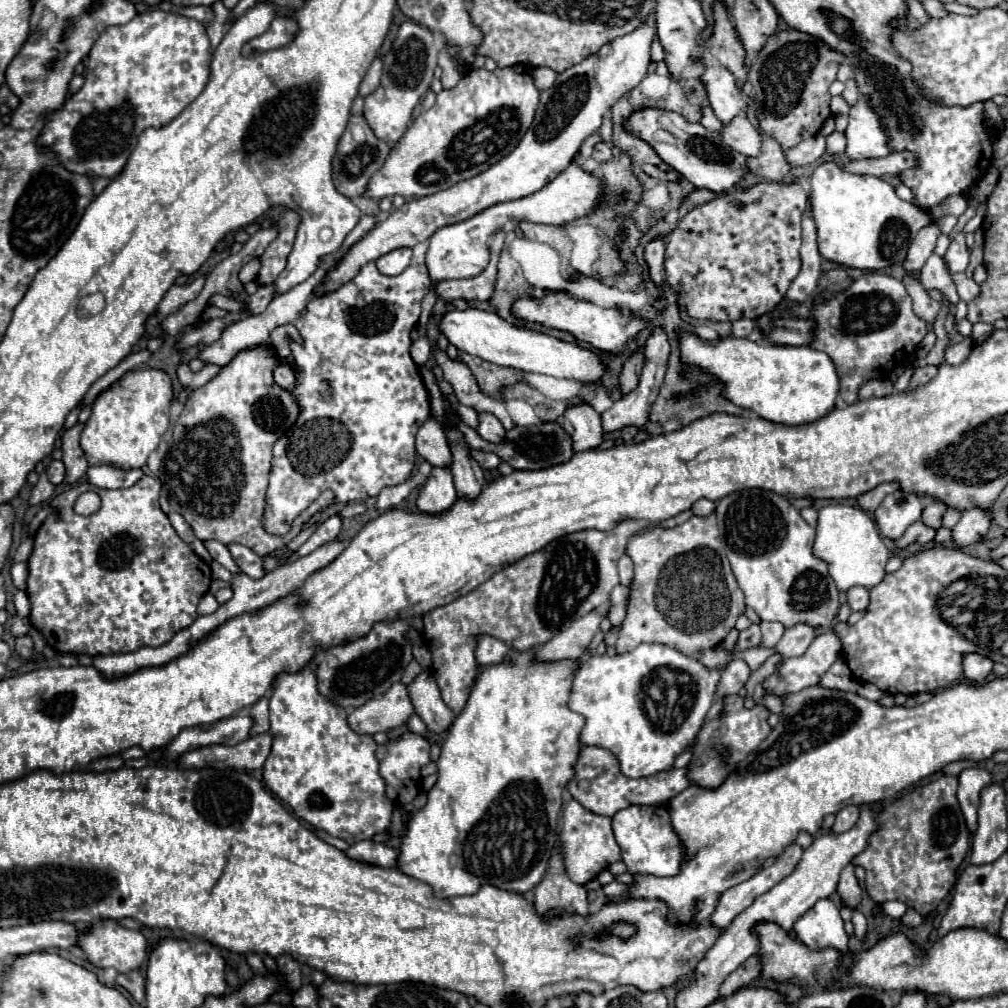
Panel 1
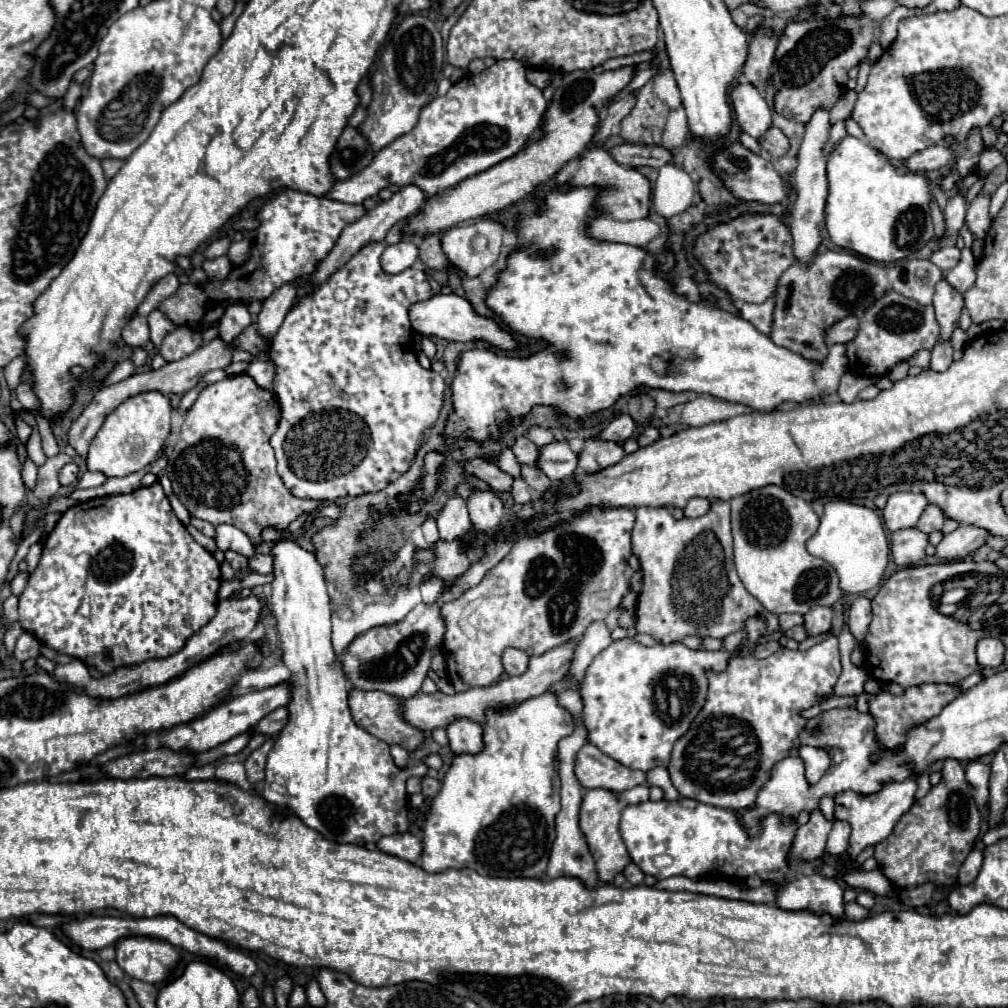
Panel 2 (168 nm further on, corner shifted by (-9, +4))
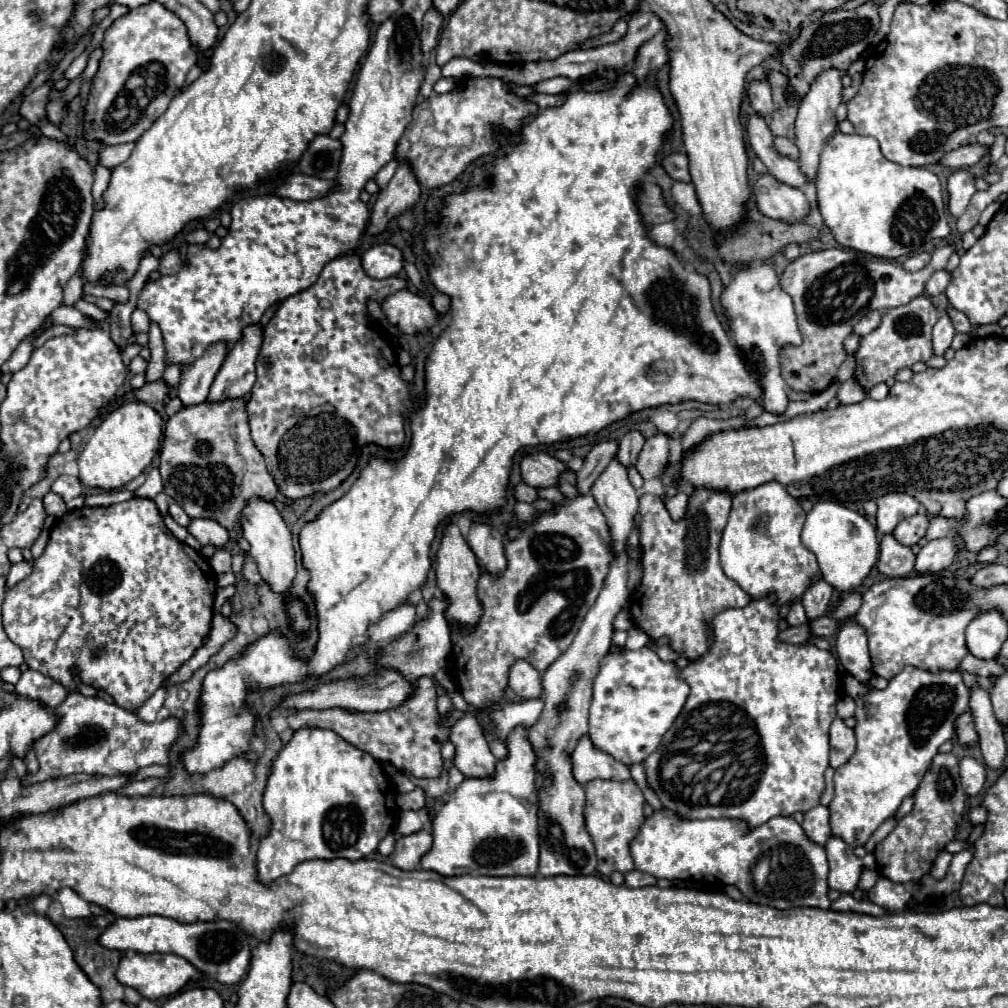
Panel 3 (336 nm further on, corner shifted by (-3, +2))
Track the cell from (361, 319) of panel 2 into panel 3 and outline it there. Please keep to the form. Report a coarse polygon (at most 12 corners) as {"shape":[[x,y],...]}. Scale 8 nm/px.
{"shape":[[328,263],[268,321],[248,401],[282,495],[334,491],[414,405],[370,325],[404,279]]}

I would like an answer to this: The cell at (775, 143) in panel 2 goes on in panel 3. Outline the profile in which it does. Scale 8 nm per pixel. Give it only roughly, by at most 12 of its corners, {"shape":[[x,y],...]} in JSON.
{"shape":[[776,137],[774,147],[780,155],[798,159],[798,147],[786,137]]}

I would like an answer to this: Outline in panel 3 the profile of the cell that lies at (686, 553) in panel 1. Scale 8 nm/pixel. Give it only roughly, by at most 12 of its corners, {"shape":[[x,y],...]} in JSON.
{"shape":[[642,495],[634,625],[692,661],[752,601],[720,567],[732,495]]}

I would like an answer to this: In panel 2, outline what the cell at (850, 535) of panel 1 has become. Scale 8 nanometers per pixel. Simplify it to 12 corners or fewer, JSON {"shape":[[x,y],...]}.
{"shape":[[848,501],[824,505],[806,541],[840,589],[864,595],[890,559],[878,513]]}

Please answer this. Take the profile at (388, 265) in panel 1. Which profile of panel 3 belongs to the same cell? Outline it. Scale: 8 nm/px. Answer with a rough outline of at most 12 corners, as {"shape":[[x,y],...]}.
{"shape":[[390,243],[364,251],[362,267],[386,279],[404,267],[402,251]]}

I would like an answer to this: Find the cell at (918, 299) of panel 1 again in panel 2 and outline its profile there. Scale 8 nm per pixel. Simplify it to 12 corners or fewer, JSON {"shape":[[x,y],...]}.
{"shape":[[918,259],[796,261],[776,291],[778,347],[822,361],[828,327],[896,291],[930,305]]}

